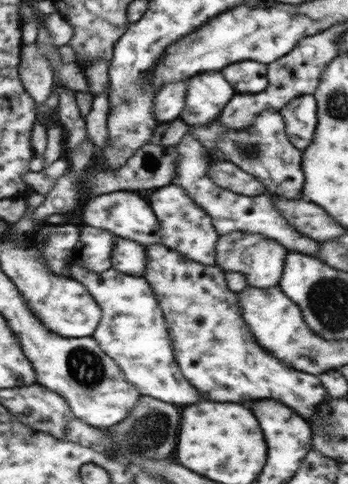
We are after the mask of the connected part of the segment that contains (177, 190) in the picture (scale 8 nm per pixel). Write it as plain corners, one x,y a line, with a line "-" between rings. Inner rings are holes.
172,183
154,189
149,199
150,207
160,222
162,244
192,261
210,266
216,264
215,247
219,238
218,232
214,229
212,218
206,210
196,204
184,188

